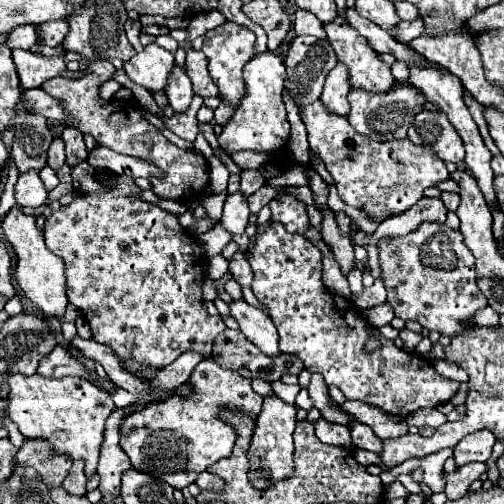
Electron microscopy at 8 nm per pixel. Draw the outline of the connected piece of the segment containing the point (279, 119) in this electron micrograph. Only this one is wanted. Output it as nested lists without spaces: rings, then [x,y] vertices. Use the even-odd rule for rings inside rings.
[[[265,51],[253,57],[243,67],[247,95],[225,125],[223,133],[219,135],[219,145],[229,153],[235,151],[263,151],[269,153],[273,159],[281,159],[287,153],[287,139],[289,139],[289,121],[285,113],[285,105],[281,99],[283,83],[285,83],[285,63],[279,55]]]

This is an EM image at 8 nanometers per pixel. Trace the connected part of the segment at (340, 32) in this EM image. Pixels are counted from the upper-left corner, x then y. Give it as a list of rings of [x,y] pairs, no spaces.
[[[335,17],[331,23],[325,25],[325,33],[327,33],[327,39],[331,41],[337,57],[341,63],[345,63],[349,67],[349,73],[351,73],[351,85],[353,87],[359,87],[359,89],[365,89],[369,93],[387,93],[391,89],[391,83],[393,83],[393,77],[391,77],[391,65],[383,63],[379,53],[375,53],[371,49],[371,45],[367,45],[367,41],[363,41],[363,37],[351,29],[351,25],[343,19],[343,17]]]

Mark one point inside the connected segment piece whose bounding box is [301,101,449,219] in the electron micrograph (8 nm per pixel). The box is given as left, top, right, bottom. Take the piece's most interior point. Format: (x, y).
(379, 177)

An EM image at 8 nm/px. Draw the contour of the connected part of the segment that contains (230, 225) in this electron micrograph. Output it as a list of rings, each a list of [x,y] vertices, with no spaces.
[[[237,191],[233,195],[227,195],[227,199],[223,205],[223,215],[221,215],[221,225],[231,233],[231,235],[239,235],[245,233],[247,227],[247,219],[251,215],[247,197]]]

